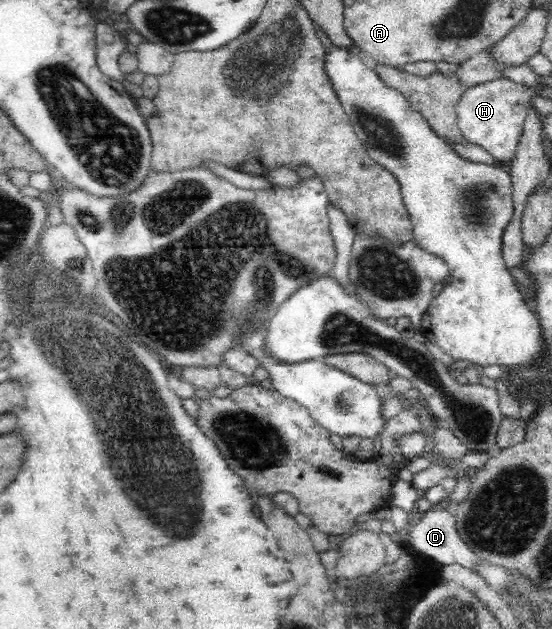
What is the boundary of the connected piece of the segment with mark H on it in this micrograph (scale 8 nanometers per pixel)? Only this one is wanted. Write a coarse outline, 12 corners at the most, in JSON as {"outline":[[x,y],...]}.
{"outline":[[504,78],[469,87],[463,139],[515,156],[535,89]]}

